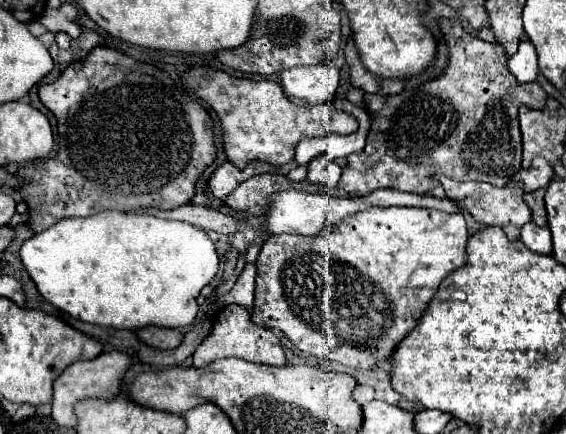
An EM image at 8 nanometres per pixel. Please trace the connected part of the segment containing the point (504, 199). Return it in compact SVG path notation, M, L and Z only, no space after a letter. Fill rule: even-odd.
M447 179L443 187L445 187L447 197L449 199L459 199L461 205L473 215L475 221L479 221L481 225L501 227L509 239L519 239L521 227L527 221L531 221L531 211L523 203L523 191L517 189L517 187L493 187L489 183L477 183L477 181L457 183L457 181L451 181L451 179Z

